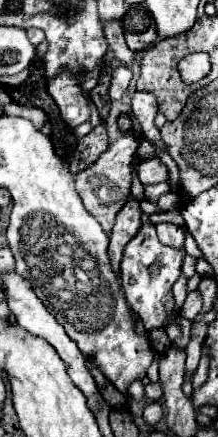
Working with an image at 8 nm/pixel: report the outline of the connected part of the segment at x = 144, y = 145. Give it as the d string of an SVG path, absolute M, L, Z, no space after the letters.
M141 133L138 135L139 147L136 151L136 154L141 159L151 158L155 155L155 148L143 137L144 136Z

